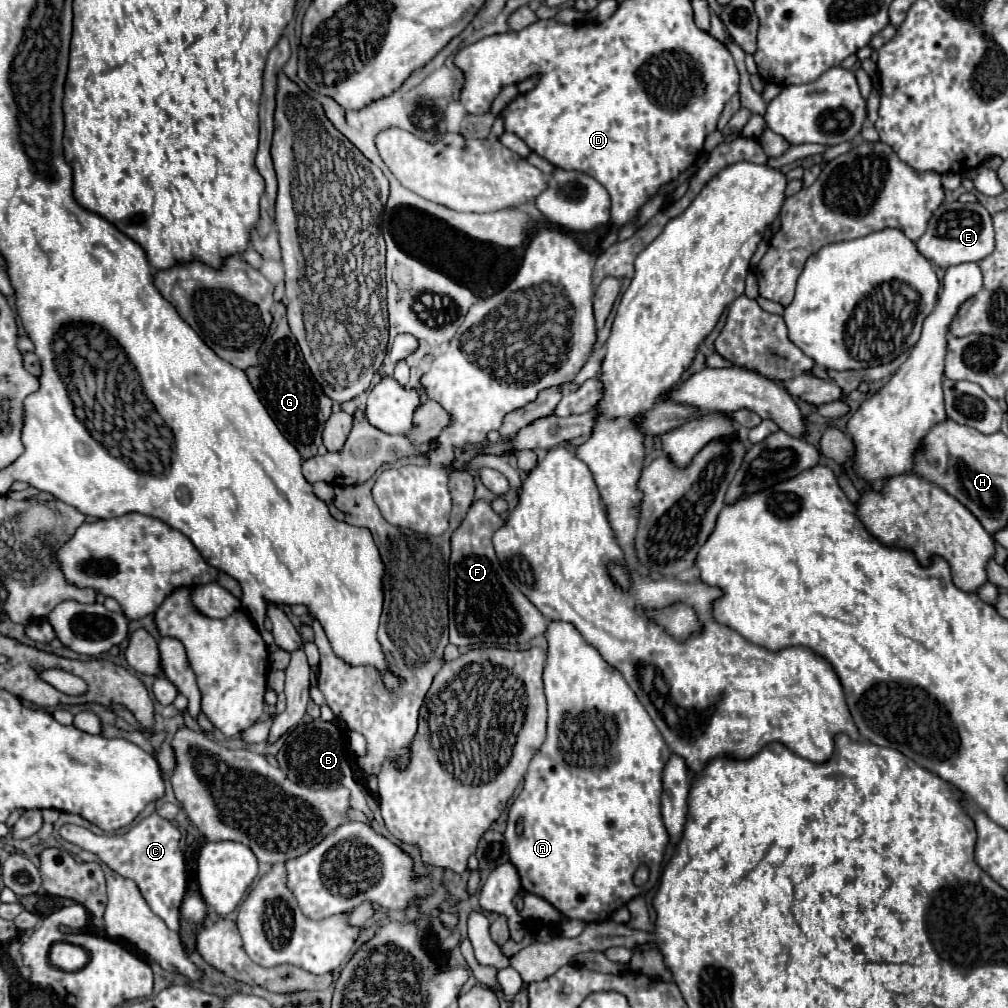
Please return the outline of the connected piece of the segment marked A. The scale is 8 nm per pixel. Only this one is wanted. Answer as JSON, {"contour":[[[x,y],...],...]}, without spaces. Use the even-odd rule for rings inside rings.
{"contour":[[[549,621],[545,635],[547,635],[547,643],[549,643],[545,671],[543,671],[545,695],[547,695],[547,705],[549,705],[547,739],[541,745],[539,753],[535,753],[535,757],[531,759],[531,765],[525,775],[523,791],[519,793],[519,797],[515,799],[515,803],[509,809],[505,839],[507,839],[511,863],[517,867],[519,877],[521,877],[521,887],[525,891],[547,899],[567,919],[579,919],[585,923],[603,923],[603,921],[609,921],[609,917],[617,909],[627,905],[633,897],[653,889],[661,877],[661,863],[663,863],[663,855],[665,855],[665,849],[669,843],[667,829],[663,825],[663,815],[661,815],[661,767],[665,767],[665,759],[669,759],[671,751],[669,751],[667,743],[663,741],[655,723],[649,719],[649,713],[645,711],[645,707],[641,707],[633,689],[625,683],[625,677],[615,667],[609,667],[609,663],[605,663],[605,659],[601,659],[601,653],[595,647],[589,647],[589,643],[585,643],[585,639],[581,639],[581,633],[577,631],[577,627],[573,627],[573,623]],[[517,823],[521,823],[523,835],[517,835],[517,831],[515,831]],[[641,863],[651,867],[651,877],[645,887],[633,887],[633,873],[637,871],[637,867]]]}

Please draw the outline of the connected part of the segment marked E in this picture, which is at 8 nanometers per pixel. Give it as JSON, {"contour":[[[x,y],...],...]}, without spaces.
{"contour":[[[943,203],[931,217],[925,235],[917,241],[919,253],[923,253],[937,267],[951,267],[967,261],[981,261],[993,253],[995,231],[989,211],[981,203]]]}

